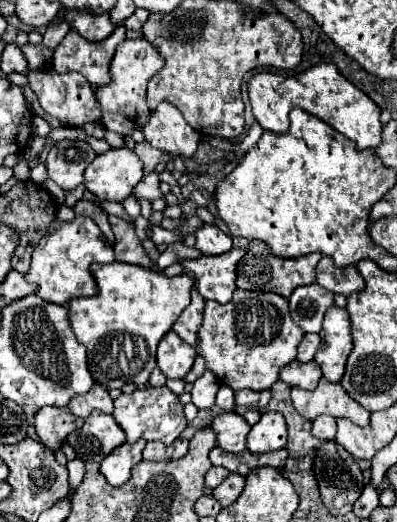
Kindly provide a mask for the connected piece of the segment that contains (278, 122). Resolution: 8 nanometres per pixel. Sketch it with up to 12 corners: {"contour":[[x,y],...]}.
{"contour":[[335,65],[249,81],[255,121],[285,133],[289,111],[329,123],[359,151],[381,143],[381,109]]}

